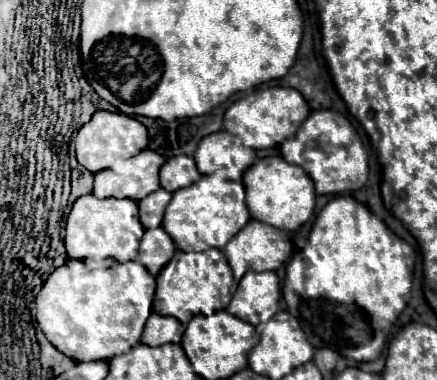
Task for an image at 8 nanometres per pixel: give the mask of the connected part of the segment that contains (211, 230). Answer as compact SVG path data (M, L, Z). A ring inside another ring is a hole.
M201 176L199 182L193 186L187 186L185 190L173 192L173 200L169 202L163 218L163 228L167 234L173 238L175 246L183 252L189 250L207 250L207 248L223 248L245 224L249 222L249 210L245 206L245 188L241 182L233 180L223 180L217 176Z

